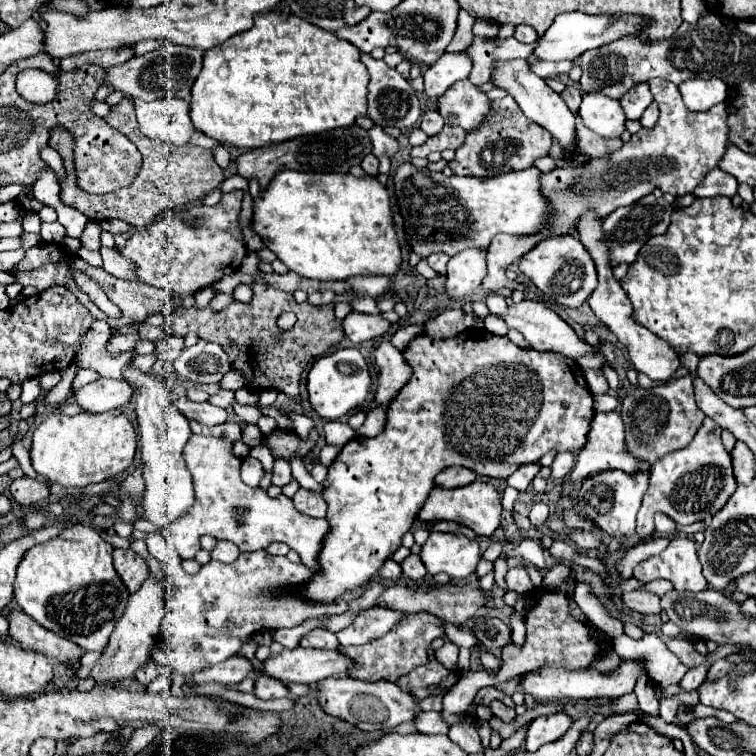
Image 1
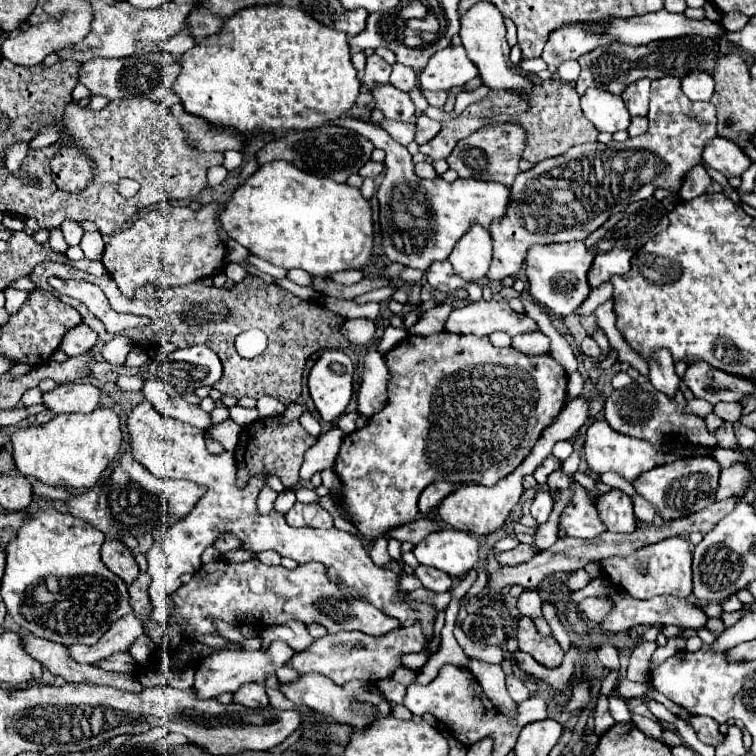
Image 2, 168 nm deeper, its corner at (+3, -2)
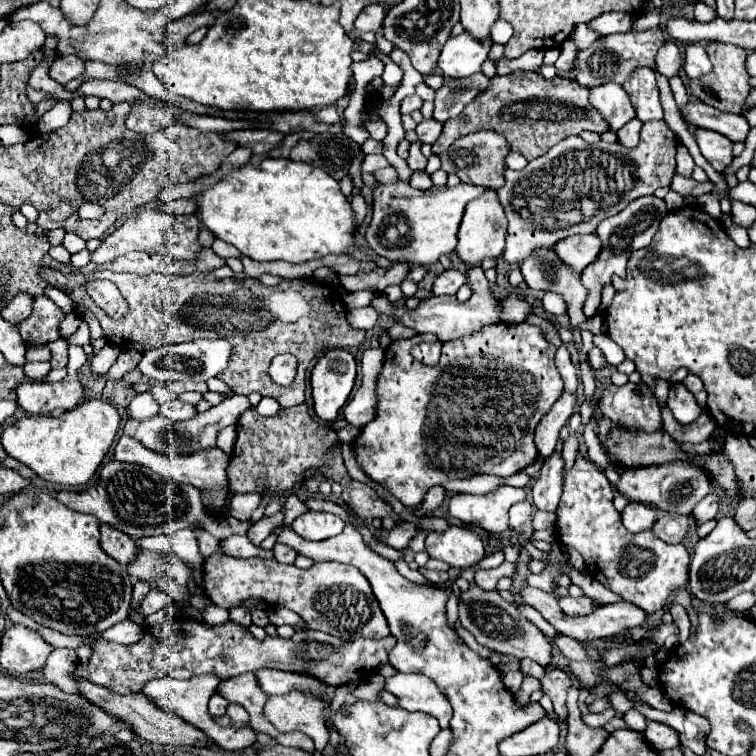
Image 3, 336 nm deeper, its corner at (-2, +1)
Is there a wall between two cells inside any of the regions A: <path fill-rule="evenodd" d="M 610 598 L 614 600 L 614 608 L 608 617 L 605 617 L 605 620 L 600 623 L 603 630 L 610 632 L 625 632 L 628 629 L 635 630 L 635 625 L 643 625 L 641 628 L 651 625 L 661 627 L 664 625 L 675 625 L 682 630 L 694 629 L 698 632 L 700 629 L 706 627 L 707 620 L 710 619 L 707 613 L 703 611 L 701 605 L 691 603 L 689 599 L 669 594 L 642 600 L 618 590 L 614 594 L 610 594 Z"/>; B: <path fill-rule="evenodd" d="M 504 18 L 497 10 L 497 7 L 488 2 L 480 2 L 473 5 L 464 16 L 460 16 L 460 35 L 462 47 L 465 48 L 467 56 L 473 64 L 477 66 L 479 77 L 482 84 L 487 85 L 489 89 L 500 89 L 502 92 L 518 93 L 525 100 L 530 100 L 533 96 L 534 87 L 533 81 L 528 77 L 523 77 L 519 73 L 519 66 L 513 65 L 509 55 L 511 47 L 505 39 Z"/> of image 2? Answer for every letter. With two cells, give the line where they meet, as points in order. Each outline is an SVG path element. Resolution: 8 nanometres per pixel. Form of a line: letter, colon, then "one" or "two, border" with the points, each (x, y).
A: one
B: one

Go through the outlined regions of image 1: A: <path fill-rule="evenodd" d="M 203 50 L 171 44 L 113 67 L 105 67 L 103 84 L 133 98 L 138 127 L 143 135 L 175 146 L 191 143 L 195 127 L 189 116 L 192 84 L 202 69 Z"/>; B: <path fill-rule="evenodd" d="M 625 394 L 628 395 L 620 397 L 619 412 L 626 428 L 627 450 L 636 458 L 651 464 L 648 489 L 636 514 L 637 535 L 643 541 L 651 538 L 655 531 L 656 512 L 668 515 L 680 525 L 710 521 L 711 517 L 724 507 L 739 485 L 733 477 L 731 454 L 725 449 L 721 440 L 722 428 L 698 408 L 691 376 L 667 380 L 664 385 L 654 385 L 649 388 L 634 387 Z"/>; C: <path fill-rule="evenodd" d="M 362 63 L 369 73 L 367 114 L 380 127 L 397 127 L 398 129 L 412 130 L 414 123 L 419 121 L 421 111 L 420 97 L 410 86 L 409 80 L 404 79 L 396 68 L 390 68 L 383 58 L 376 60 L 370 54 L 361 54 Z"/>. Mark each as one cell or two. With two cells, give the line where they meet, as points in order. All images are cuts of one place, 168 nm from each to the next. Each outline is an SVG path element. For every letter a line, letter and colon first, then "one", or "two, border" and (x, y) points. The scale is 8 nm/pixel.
A: two, border (133, 99), (137, 97), (151, 101), (171, 96), (183, 98), (188, 102)
B: two, border (706, 417), (685, 446), (663, 454), (651, 464)
C: one

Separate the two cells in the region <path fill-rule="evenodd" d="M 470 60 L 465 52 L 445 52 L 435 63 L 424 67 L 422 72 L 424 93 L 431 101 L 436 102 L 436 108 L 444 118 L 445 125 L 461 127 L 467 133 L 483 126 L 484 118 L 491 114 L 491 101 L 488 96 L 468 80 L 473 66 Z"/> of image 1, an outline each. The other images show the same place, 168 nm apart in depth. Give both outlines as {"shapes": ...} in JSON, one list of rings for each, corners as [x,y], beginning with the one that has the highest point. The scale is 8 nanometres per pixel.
{"shapes":[[[[445,52],[435,63],[424,67],[425,95],[436,102],[453,83],[468,79],[473,66],[470,60],[465,52]]],[[[468,79],[448,87],[436,105],[445,125],[461,127],[467,133],[483,126],[484,118],[491,114],[490,99]]]]}

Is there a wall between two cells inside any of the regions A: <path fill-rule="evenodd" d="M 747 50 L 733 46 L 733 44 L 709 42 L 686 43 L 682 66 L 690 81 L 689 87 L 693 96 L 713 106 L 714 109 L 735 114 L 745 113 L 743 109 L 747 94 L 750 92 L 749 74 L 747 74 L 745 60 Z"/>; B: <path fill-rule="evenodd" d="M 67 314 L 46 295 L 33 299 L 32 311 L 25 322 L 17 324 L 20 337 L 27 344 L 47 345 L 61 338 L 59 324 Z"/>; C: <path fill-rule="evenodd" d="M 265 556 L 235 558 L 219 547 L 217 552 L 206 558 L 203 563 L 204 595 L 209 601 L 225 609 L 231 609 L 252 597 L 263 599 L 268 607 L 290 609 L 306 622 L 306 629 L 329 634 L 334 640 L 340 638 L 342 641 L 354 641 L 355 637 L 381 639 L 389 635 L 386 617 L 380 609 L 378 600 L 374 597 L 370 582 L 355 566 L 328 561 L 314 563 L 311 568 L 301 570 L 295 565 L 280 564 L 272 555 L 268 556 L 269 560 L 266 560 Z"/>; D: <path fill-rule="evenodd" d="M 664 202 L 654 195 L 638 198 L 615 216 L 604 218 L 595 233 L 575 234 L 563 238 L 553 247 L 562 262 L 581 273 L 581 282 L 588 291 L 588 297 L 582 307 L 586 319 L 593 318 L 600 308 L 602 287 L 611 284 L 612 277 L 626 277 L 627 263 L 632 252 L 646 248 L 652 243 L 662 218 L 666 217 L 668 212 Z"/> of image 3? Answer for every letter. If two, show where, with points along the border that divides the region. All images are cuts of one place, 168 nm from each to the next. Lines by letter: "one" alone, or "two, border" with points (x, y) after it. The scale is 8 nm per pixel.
A: two, border (705, 44), (704, 49), (711, 68), (708, 73), (703, 73), (690, 79)
B: one
C: one
D: two, border (594, 233), (600, 238), (601, 251), (580, 272)

